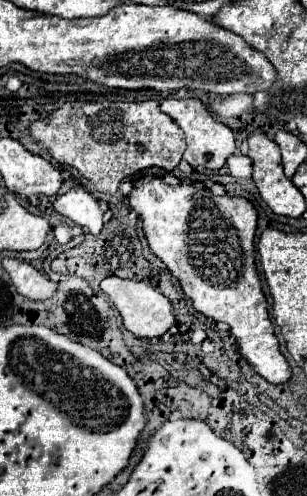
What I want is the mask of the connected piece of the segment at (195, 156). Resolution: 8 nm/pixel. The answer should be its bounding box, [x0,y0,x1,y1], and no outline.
[160,98,236,170]

